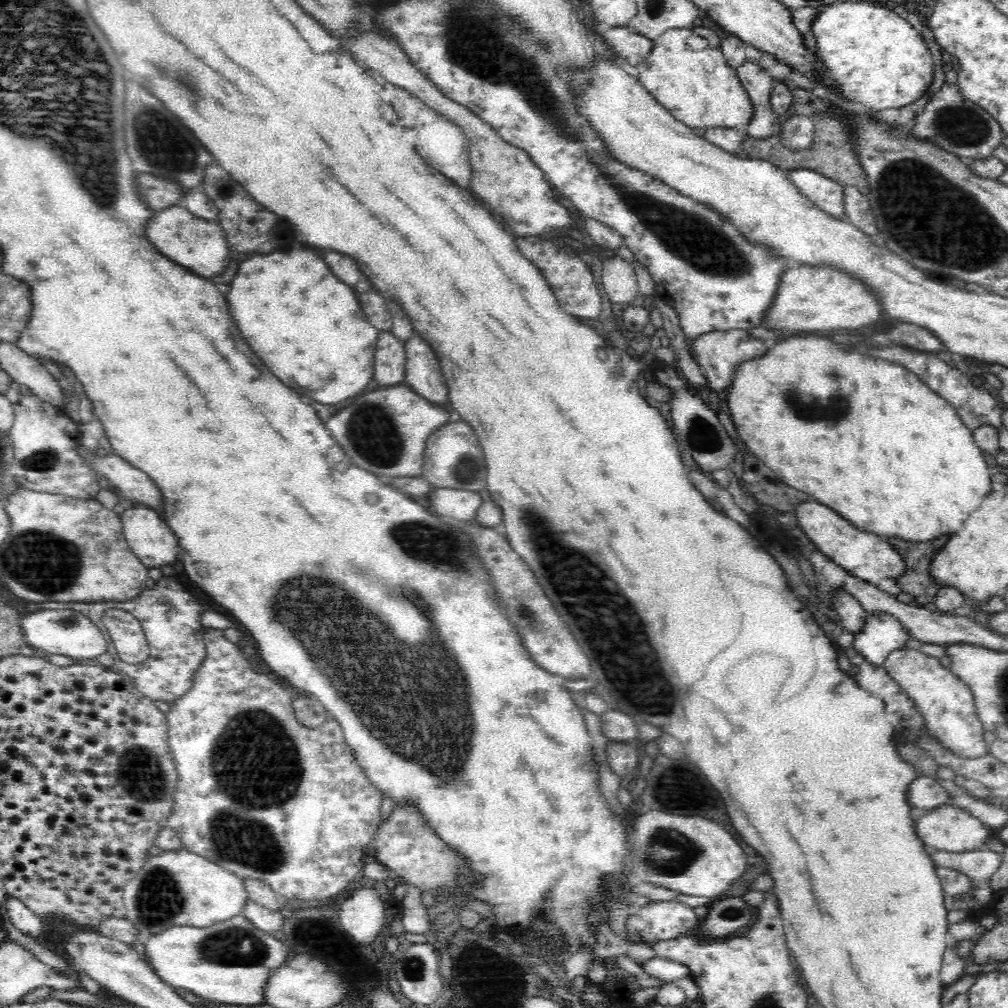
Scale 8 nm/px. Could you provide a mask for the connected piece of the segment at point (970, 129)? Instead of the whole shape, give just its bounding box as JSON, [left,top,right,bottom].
[910,82,1002,162]

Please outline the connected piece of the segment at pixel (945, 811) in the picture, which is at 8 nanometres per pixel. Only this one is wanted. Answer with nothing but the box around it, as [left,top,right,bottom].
[916,804,990,851]

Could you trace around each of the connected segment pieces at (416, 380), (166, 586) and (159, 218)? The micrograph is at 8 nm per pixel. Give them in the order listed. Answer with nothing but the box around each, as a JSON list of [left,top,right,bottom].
[[405,334,448,404],[36,580,208,705],[143,204,230,278]]

